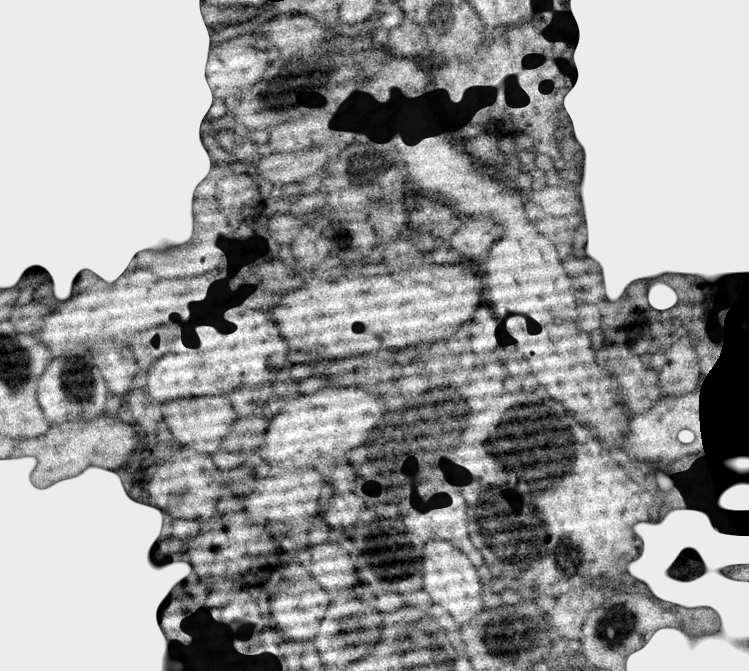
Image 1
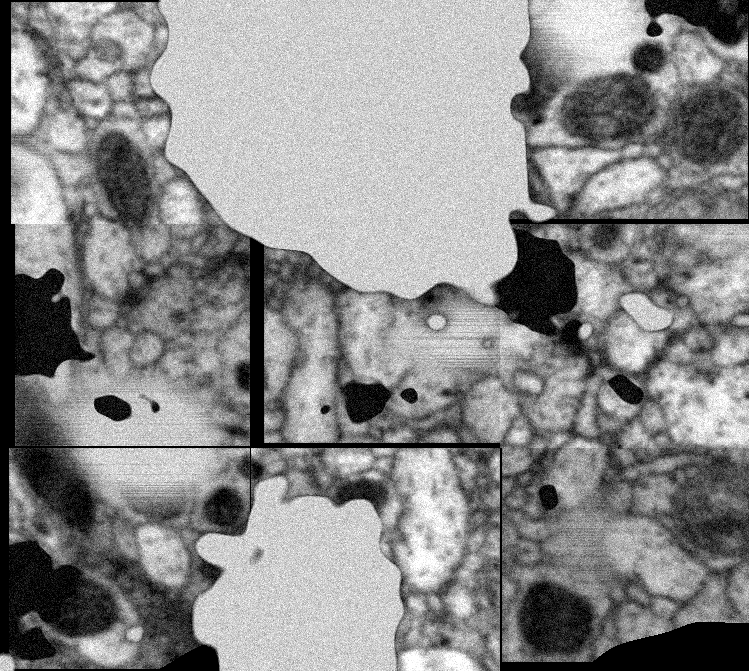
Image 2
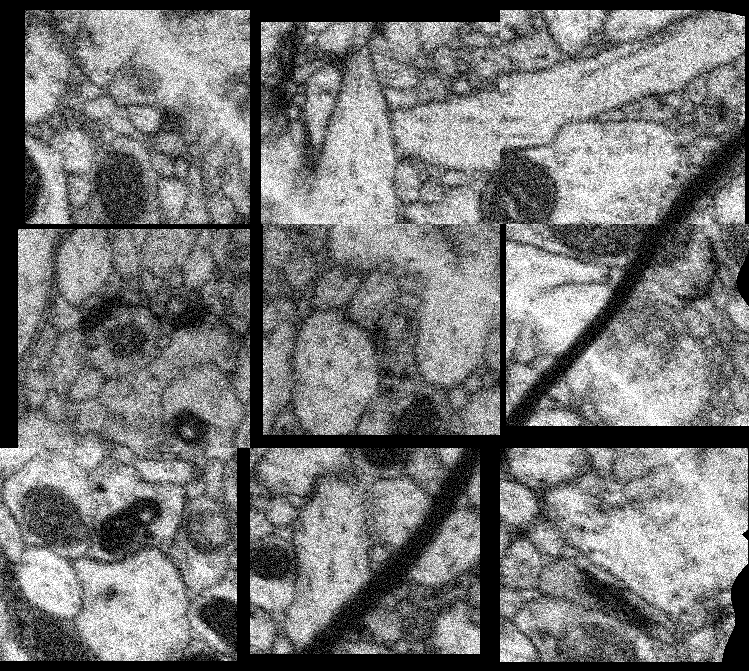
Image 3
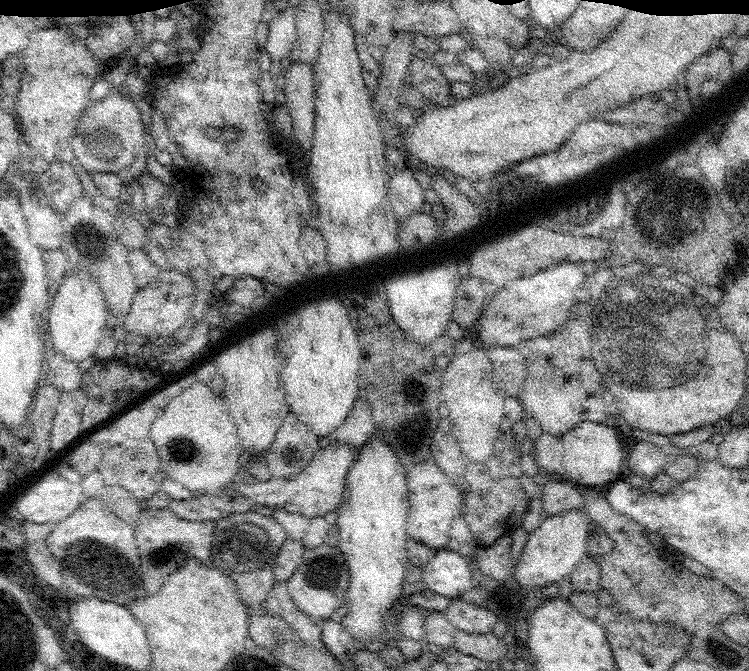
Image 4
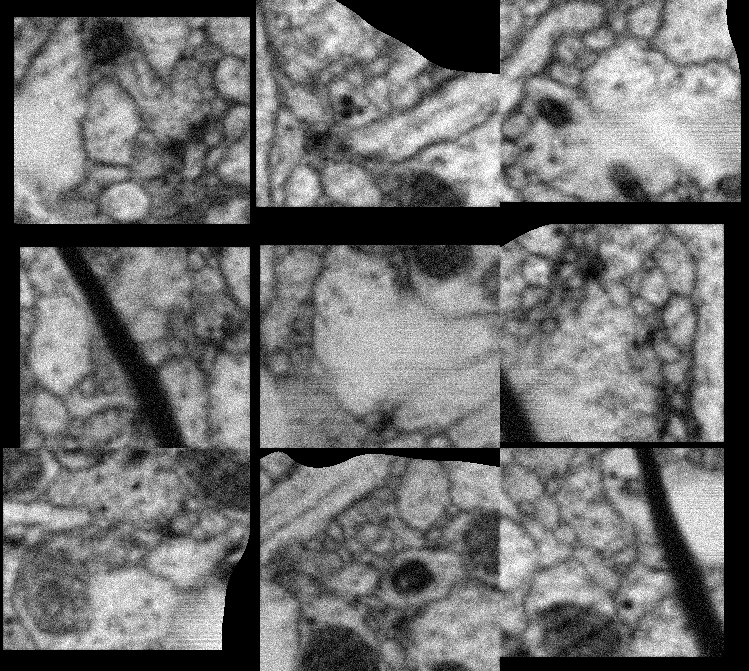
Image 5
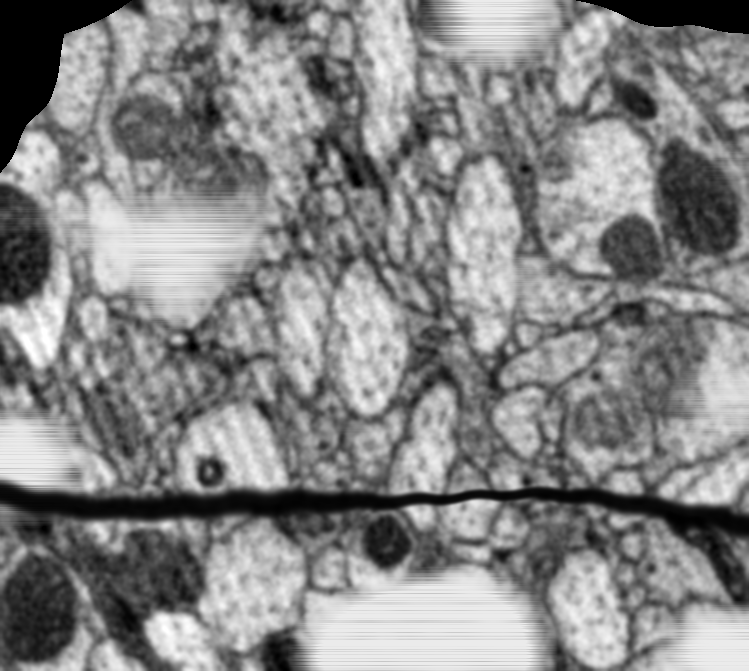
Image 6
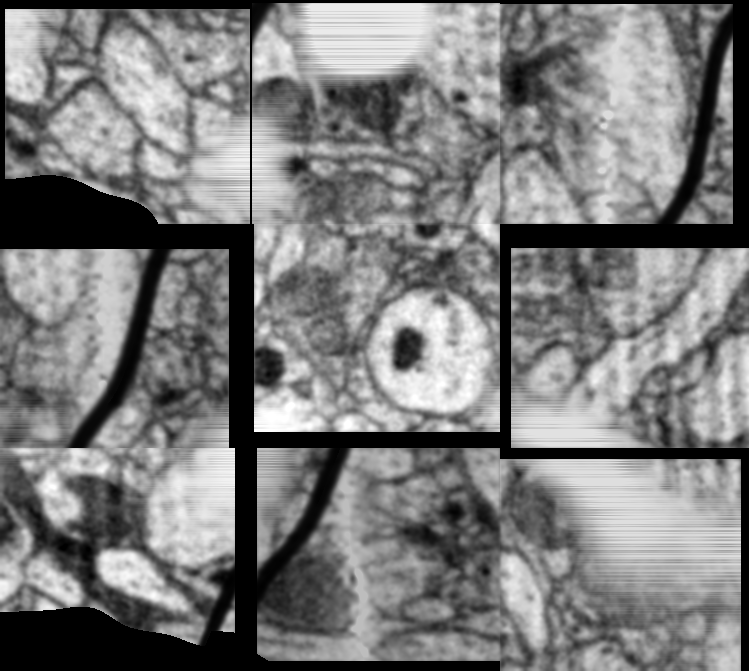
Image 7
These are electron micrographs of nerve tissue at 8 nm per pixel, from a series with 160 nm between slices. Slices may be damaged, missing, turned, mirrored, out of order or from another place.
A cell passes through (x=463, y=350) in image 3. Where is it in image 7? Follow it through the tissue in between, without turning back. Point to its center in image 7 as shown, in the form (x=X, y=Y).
(x=642, y=73)

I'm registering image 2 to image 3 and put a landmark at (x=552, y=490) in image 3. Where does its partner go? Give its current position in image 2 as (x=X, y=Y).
(x=646, y=373)

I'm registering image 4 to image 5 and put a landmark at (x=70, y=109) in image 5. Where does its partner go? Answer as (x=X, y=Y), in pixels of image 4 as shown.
(x=389, y=478)

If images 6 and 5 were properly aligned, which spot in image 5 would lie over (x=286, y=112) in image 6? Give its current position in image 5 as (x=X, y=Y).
(x=623, y=372)

